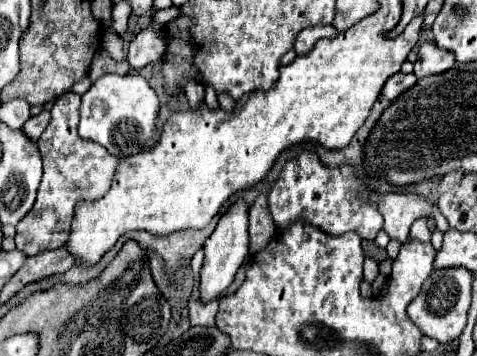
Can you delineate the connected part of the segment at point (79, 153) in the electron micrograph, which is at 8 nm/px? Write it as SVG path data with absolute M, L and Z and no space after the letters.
M63 94L51 108L51 122L47 130L37 140L39 152L43 156L43 180L39 186L39 194L31 212L17 224L17 248L27 256L35 256L43 250L55 250L65 244L71 230L73 208L77 200L97 200L101 198L109 186L117 166L117 158L109 156L105 148L99 144L81 140L77 136L79 124L79 106L81 98L77 94Z

